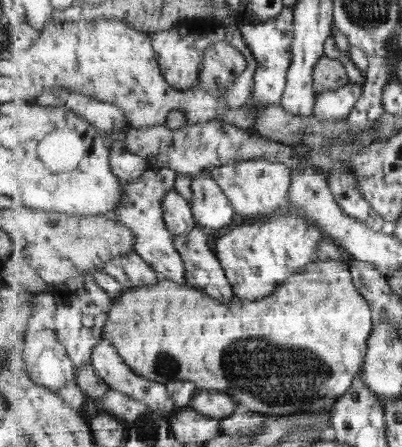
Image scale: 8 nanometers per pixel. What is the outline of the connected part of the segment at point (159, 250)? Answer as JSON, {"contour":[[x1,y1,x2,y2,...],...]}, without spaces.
{"contour":[[159,166,149,169,136,181,123,185,123,204,115,210,111,217,124,223,136,235,134,253,142,256,156,272,167,281,187,284,186,268,182,256,175,246,175,235,167,227,164,218,163,202,166,195,176,188,176,171]]}

